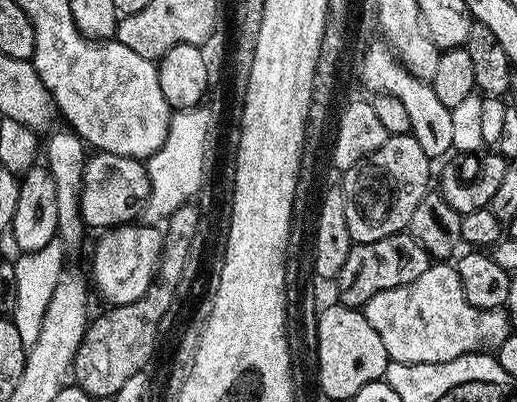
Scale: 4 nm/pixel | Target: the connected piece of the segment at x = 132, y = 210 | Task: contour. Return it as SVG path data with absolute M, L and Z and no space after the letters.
M106 151L90 154L85 161L85 186L81 192L81 217L86 228L108 229L129 225L145 210L149 198L149 172L140 159L128 159Z

